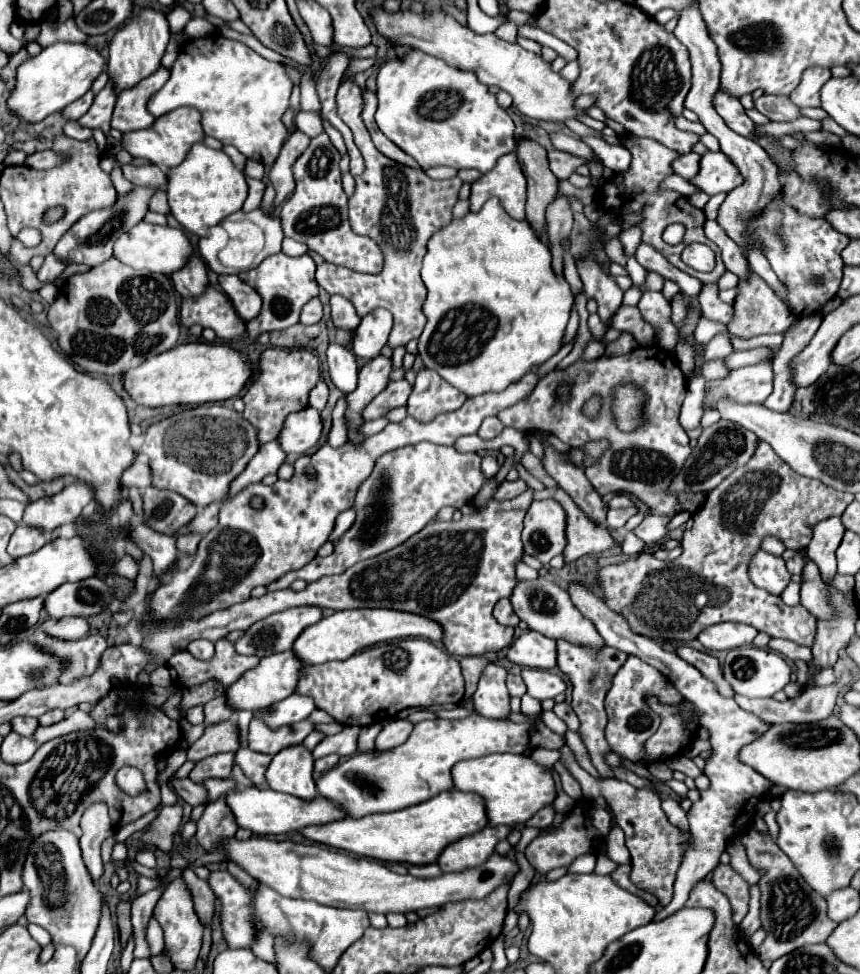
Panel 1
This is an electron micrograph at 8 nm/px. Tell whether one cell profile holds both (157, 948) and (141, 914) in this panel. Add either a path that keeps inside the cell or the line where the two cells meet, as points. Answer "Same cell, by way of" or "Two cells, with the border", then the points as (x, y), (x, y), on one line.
Two cells, with the border (150, 958), (150, 947), (148, 946), (148, 942), (146, 941), (146, 932), (148, 928), (148, 922), (152, 915)

